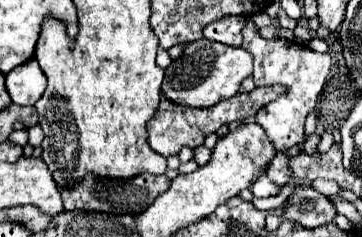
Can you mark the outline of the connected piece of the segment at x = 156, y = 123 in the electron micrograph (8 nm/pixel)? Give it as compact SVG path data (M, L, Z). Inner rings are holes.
M161 94L159 108L155 116L147 122L147 132L149 132L149 146L161 156L171 156L179 154L183 146L197 148L203 144L203 138L211 132L215 132L223 124L231 124L233 120L243 120L249 118L249 94L235 94L229 100L223 100L211 108L189 108L181 104L173 104L165 94ZM245 108L245 110L243 110Z

